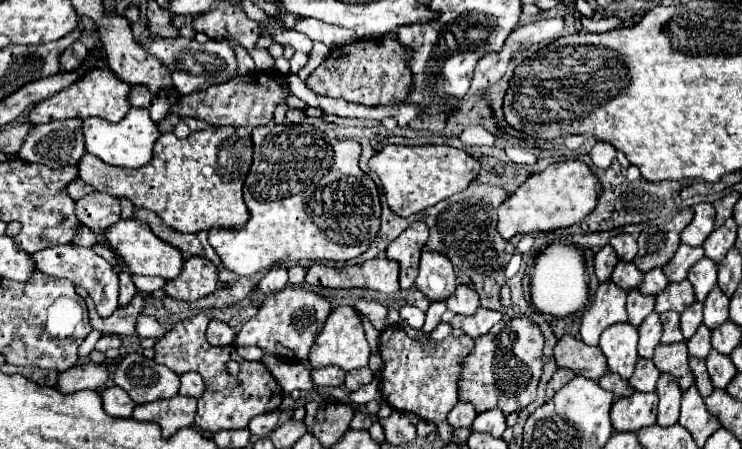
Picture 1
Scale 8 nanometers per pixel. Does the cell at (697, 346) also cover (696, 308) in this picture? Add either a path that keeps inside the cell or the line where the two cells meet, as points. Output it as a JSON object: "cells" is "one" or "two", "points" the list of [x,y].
{"cells":"two","points":[[685,340],[689,340],[703,323]]}

